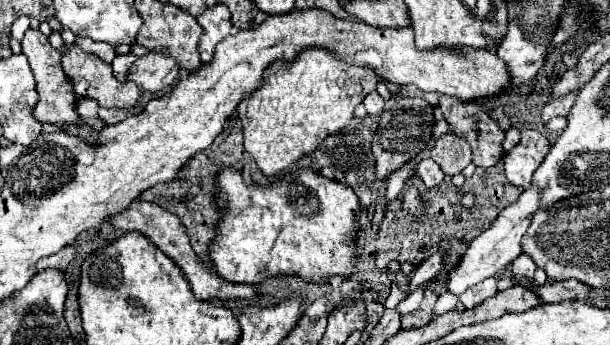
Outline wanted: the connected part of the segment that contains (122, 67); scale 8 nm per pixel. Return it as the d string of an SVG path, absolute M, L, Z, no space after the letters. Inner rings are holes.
M128 53L128 55L116 55L116 59L112 61L112 69L114 69L114 77L118 81L126 81L130 65L136 61L136 55Z

